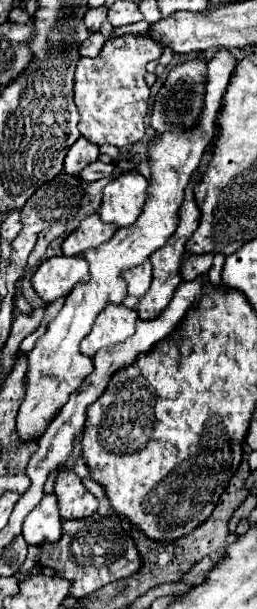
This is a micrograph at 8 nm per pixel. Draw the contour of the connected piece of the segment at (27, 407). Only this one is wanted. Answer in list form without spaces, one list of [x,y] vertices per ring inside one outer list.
[[[228,50],[218,52],[208,62],[208,72],[206,72],[208,84],[206,84],[206,96],[204,96],[204,114],[200,114],[200,128],[196,128],[196,132],[188,132],[188,136],[168,134],[168,136],[160,136],[160,140],[154,138],[148,144],[148,156],[152,162],[152,180],[148,186],[148,198],[146,198],[142,214],[132,226],[118,228],[116,234],[108,242],[82,254],[88,262],[90,280],[86,284],[78,284],[78,288],[74,288],[66,296],[62,310],[48,324],[46,334],[38,338],[36,346],[28,354],[26,396],[18,410],[18,420],[16,420],[20,438],[24,440],[40,438],[44,434],[44,428],[48,428],[48,424],[52,422],[54,414],[68,402],[68,396],[92,372],[92,360],[80,352],[80,342],[90,332],[96,316],[108,304],[120,304],[124,300],[126,284],[120,272],[148,260],[148,256],[156,252],[158,248],[162,248],[168,242],[168,238],[176,232],[178,212],[184,202],[184,190],[190,182],[192,172],[200,164],[200,156],[204,154],[204,148],[210,144],[214,136],[214,118],[218,116],[218,110],[222,106],[222,96],[226,92],[226,86],[234,68],[236,68],[236,58]]]

